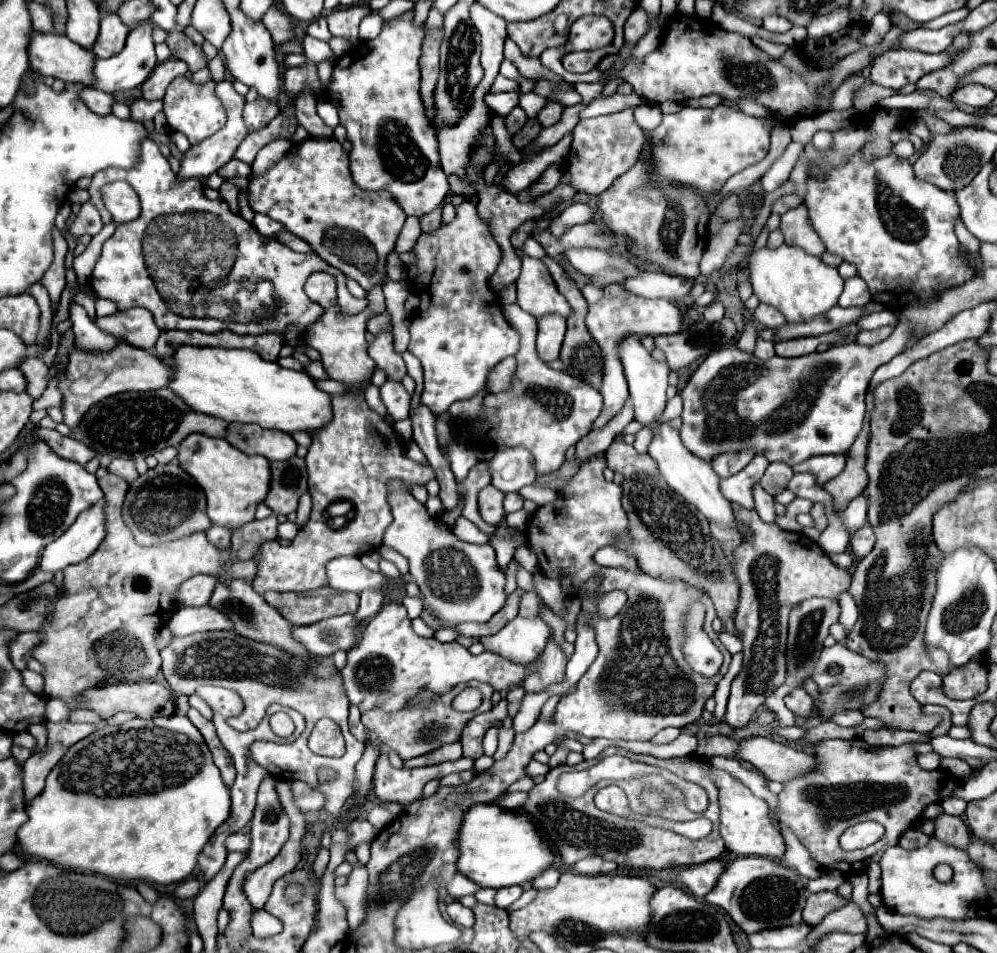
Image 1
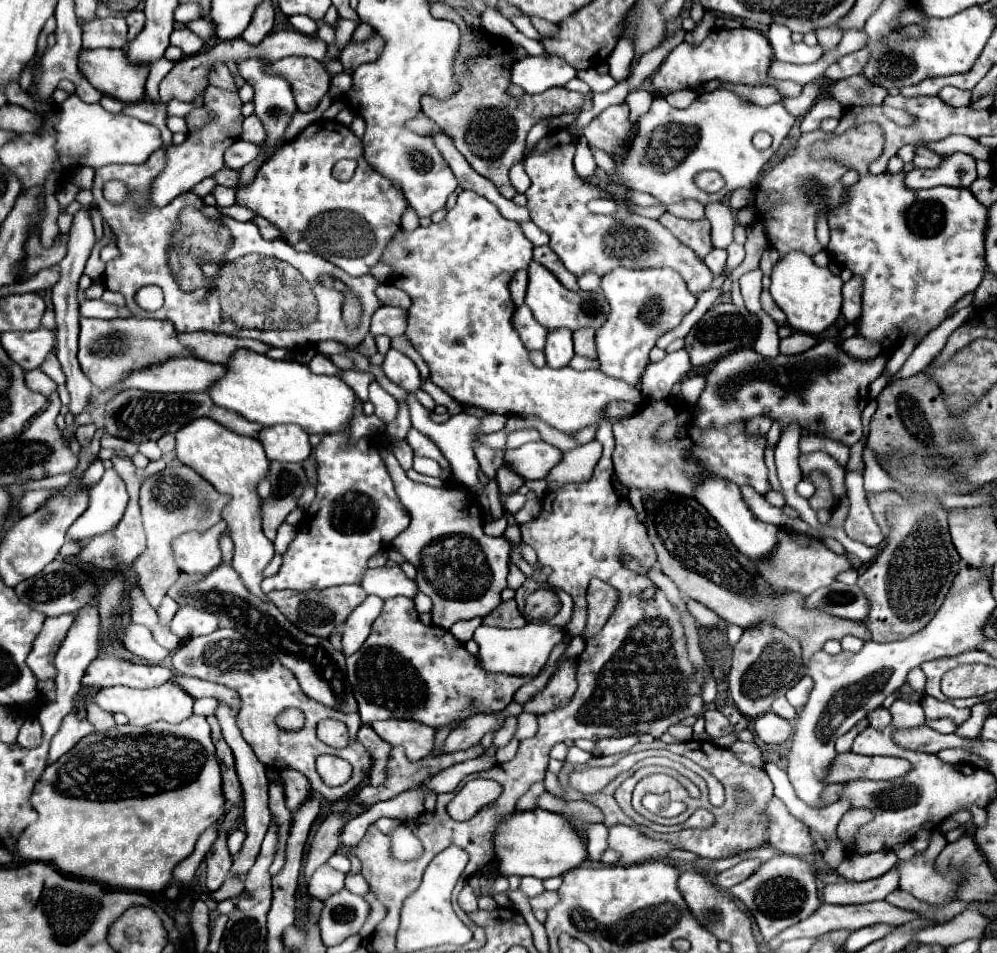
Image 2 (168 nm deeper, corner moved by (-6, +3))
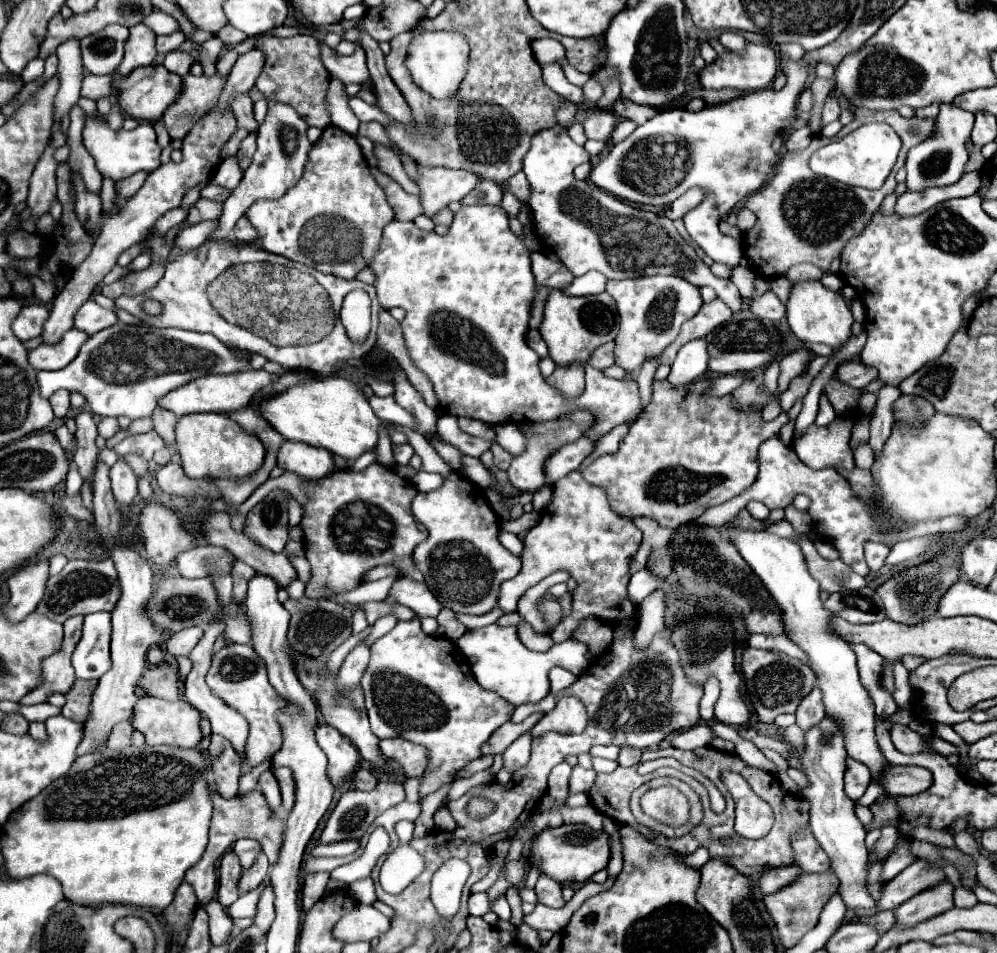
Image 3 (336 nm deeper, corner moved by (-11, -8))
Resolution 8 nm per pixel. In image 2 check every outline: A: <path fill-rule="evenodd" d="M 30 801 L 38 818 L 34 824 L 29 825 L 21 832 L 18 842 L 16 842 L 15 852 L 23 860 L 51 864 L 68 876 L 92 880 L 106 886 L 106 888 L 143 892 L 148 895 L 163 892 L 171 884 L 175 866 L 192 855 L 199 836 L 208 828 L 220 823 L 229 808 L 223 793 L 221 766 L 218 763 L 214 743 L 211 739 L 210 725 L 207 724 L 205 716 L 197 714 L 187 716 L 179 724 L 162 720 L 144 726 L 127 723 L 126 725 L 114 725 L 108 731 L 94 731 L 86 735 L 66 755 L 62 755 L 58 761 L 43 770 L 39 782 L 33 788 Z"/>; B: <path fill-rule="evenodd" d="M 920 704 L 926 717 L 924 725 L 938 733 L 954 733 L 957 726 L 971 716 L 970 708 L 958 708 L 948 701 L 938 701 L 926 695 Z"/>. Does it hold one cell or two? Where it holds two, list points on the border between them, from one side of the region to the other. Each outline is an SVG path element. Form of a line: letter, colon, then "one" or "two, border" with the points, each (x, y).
A: one
B: two, border (926, 720), (949, 717), (957, 725)

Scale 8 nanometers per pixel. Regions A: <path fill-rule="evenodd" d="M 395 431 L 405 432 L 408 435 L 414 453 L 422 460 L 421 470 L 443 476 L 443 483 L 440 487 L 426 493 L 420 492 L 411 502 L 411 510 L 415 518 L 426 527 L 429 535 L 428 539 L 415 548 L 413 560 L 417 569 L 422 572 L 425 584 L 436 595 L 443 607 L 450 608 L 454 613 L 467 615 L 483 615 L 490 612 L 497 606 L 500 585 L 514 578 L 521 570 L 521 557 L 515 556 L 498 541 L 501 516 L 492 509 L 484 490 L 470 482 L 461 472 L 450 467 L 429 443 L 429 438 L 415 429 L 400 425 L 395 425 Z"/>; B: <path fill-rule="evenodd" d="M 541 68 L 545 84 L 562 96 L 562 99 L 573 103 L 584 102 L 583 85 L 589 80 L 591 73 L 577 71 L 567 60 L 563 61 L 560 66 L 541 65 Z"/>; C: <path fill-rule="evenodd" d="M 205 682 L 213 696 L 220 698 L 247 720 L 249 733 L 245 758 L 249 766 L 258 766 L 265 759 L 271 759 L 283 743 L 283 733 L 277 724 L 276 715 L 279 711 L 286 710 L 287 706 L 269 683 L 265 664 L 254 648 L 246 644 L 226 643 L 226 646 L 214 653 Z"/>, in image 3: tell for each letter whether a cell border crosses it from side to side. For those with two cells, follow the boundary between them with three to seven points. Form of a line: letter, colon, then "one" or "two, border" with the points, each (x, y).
A: one
B: two, border (560, 65), (563, 74), (572, 83), (582, 87)
C: one

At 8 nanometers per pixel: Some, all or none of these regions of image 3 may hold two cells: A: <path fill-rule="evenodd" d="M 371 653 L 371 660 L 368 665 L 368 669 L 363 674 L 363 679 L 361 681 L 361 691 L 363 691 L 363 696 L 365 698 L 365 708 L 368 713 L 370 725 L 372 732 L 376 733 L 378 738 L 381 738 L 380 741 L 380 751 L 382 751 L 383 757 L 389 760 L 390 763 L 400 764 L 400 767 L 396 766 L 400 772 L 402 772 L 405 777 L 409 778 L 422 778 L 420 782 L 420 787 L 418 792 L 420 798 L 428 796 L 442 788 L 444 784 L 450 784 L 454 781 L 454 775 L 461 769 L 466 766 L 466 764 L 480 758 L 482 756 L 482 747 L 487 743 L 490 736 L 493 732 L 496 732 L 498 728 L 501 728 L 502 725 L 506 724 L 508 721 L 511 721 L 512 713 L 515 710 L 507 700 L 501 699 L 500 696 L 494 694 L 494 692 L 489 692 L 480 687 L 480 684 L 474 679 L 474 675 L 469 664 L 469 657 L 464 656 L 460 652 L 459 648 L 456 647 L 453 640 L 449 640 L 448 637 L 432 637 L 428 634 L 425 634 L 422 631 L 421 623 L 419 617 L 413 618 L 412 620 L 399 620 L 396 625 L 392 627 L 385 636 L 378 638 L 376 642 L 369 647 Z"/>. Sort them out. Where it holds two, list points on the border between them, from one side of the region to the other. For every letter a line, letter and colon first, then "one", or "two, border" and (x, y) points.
A: two, border (381, 739), (400, 737), (418, 743), (426, 751), (427, 755), (422, 777)

